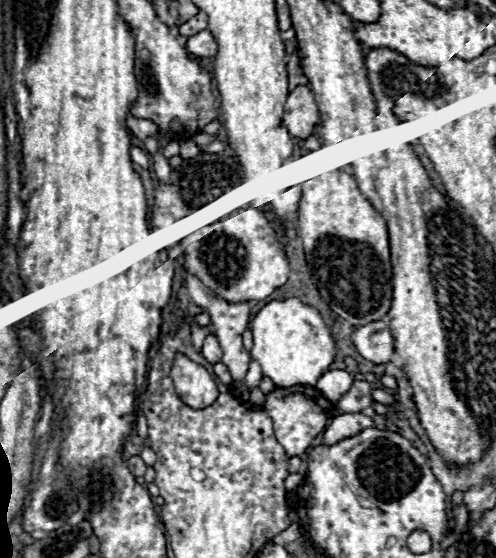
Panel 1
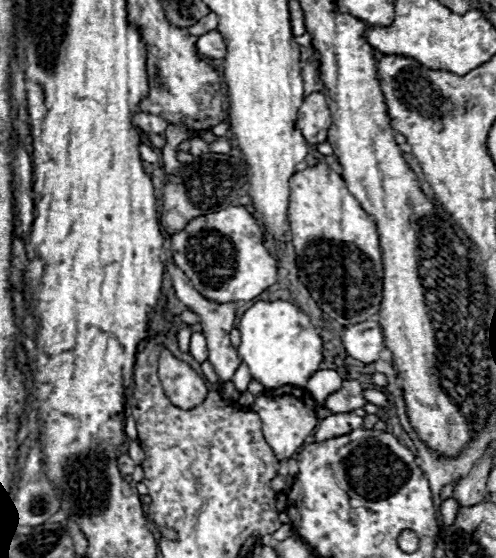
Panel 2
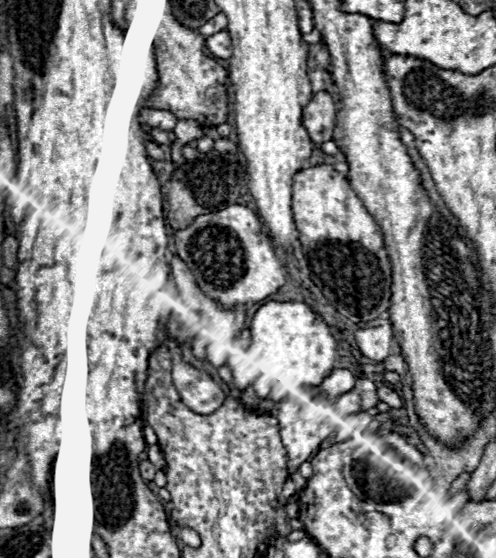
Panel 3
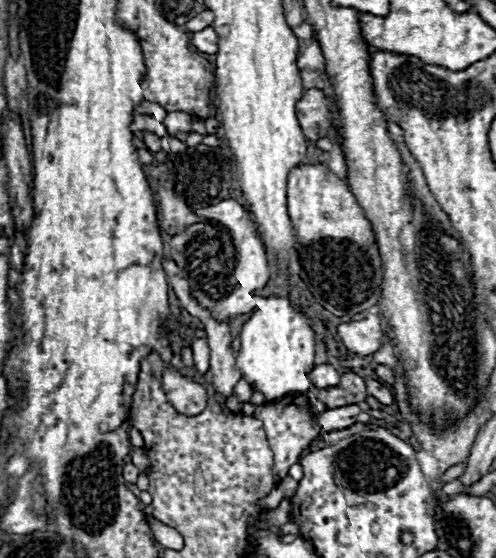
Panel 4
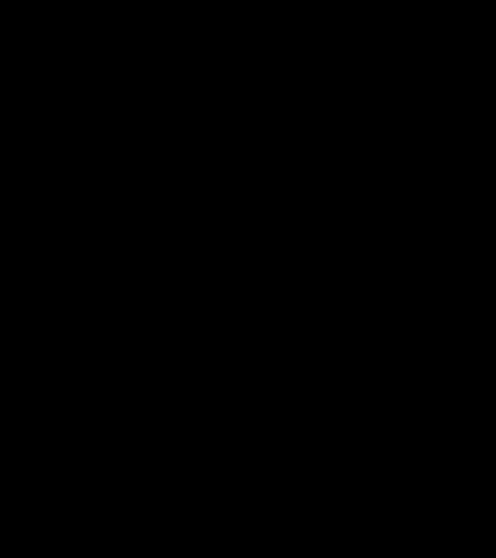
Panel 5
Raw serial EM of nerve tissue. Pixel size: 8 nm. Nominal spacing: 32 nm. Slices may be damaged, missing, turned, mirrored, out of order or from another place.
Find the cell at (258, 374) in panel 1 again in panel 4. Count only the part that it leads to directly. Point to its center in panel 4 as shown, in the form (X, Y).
(244, 391)

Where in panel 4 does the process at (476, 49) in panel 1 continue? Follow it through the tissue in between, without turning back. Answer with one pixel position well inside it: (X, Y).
(420, 24)

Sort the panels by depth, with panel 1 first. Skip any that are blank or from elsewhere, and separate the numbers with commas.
1, 2, 3, 4

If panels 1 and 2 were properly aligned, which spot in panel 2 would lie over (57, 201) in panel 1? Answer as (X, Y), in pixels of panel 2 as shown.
(68, 201)

